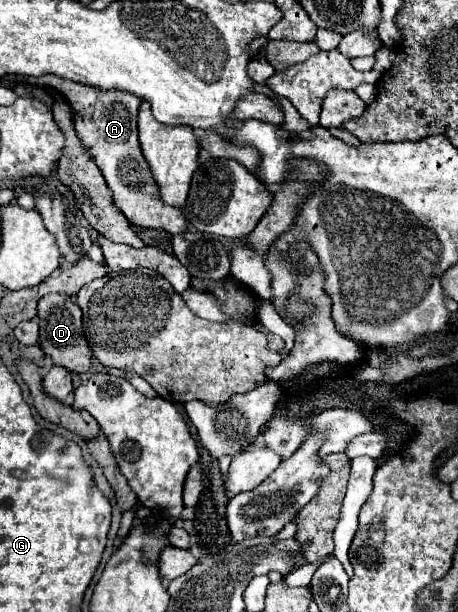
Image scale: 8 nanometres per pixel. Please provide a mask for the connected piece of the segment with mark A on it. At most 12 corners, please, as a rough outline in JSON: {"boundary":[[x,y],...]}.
{"boundary":[[63,81],[77,137],[139,227],[183,233],[137,141],[139,97]]}

